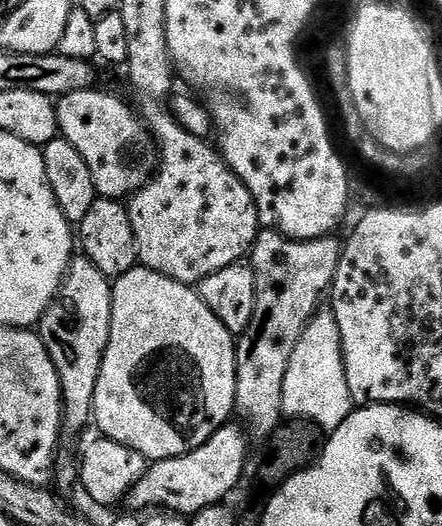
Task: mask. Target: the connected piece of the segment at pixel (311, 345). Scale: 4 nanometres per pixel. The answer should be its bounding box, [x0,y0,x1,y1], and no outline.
[282,310,352,430]

